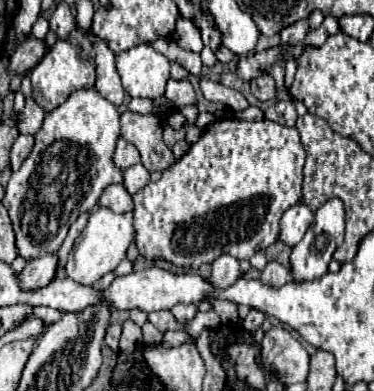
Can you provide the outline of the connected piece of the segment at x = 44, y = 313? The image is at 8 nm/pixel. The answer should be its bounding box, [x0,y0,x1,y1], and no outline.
[26,306,60,324]

